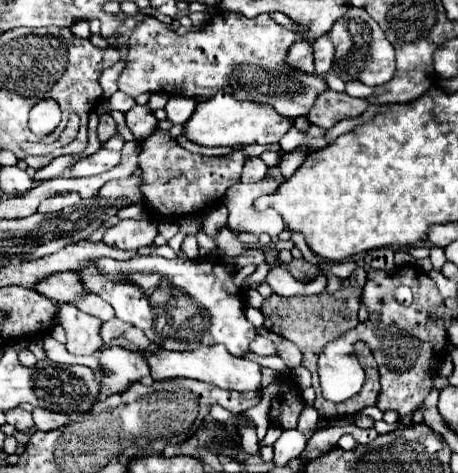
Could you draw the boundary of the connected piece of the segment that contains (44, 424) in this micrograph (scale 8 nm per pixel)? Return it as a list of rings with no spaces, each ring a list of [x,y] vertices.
[[[35,407],[31,415],[33,415],[33,419],[35,419],[37,429],[41,429],[41,431],[59,429],[59,427],[63,427],[63,425],[69,421],[69,417],[67,417],[67,415],[63,415],[63,413],[45,411],[45,409],[39,409],[39,407]]]

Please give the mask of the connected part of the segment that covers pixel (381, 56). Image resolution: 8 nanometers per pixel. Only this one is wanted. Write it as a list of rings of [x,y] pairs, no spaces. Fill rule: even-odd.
[[[349,7],[347,13],[339,21],[335,21],[335,25],[327,33],[327,37],[335,45],[333,73],[341,81],[347,83],[347,81],[359,79],[365,85],[377,87],[377,85],[383,85],[393,79],[393,75],[395,75],[395,49],[385,39],[385,33],[377,25],[377,21],[373,21],[365,9]]]

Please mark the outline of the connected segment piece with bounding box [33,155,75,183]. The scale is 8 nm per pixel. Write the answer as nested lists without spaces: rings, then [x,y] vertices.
[[[63,155],[63,157],[57,157],[57,159],[53,159],[47,167],[37,169],[37,173],[35,173],[33,181],[35,181],[35,183],[41,183],[41,181],[45,181],[45,179],[59,177],[59,175],[63,175],[63,173],[65,173],[65,169],[71,169],[71,165],[75,165],[73,155]]]

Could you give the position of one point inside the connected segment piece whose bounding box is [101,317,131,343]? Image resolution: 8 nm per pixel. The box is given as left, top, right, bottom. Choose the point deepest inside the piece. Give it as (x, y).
(113, 328)

